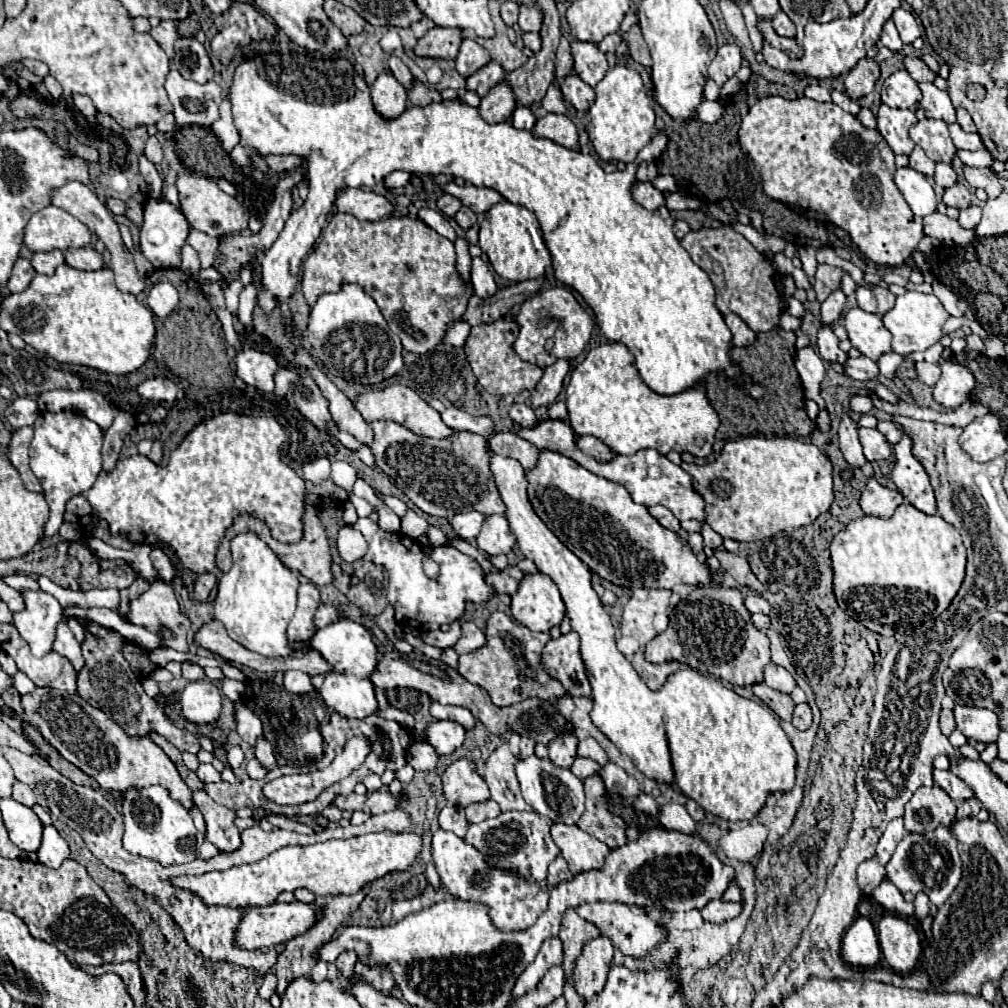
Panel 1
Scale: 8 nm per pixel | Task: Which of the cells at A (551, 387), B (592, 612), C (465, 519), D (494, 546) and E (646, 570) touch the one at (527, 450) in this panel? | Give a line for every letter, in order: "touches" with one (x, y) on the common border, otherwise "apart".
A: apart
B: touches (505, 455)
C: apart
D: apart
E: touches (536, 462)

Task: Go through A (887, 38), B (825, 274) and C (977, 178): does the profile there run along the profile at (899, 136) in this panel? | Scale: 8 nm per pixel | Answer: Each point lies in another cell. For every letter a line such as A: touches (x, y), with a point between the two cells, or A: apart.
A: apart
B: apart
C: apart

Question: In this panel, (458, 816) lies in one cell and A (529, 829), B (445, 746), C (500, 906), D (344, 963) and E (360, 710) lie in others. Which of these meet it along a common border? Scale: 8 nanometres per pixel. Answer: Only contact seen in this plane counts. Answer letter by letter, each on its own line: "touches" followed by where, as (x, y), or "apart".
A: touches (466, 830)
B: apart
C: touches (452, 833)
D: apart
E: apart

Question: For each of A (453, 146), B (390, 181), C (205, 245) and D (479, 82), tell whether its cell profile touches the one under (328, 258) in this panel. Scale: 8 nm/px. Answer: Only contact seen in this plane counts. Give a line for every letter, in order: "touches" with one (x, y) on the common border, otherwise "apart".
A: touches (325, 224)
B: apart
C: apart
D: apart

